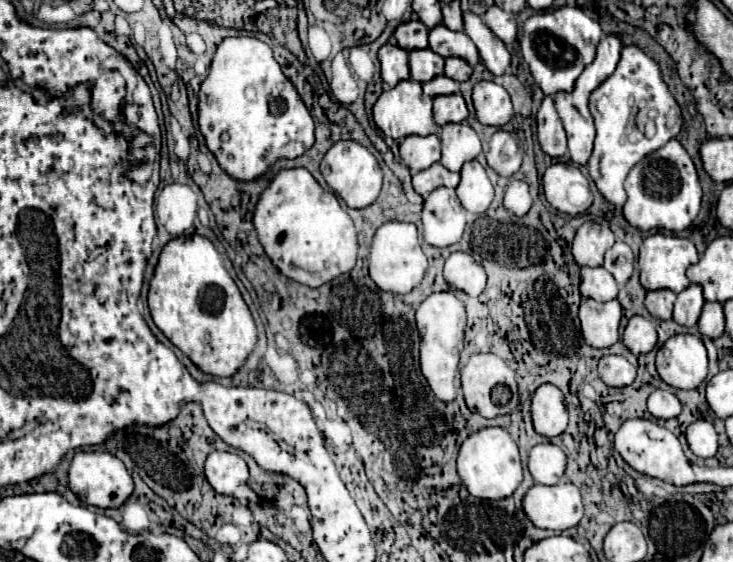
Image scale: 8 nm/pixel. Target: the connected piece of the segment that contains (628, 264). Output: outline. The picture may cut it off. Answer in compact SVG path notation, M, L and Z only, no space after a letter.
M617 240L605 252L605 264L603 264L603 268L609 270L619 284L625 284L631 278L633 264L635 264L635 256L633 256L631 248L625 242L621 242L621 240Z

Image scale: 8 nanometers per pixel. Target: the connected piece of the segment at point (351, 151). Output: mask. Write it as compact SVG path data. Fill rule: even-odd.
M355 140L335 142L321 162L321 174L327 180L327 184L335 190L335 194L339 194L345 200L349 208L365 208L373 204L381 192L381 180L383 180L381 166L377 158Z

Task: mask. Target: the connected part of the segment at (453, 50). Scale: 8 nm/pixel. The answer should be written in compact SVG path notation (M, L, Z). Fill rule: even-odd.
M437 24L429 32L429 48L443 58L447 58L447 56L463 58L471 66L475 66L479 62L479 52L477 52L473 40L465 32L453 32L443 24Z

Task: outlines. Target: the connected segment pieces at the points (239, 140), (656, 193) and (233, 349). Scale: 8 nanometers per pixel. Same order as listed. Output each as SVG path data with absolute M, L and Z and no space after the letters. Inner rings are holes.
M249 34L225 38L217 46L207 78L199 90L199 130L203 132L207 148L215 154L219 166L237 180L253 180L265 174L275 160L297 158L315 144L315 120L309 108L301 100L297 88L293 88L293 82L281 72L271 46ZM225 132L229 134L229 140L221 138Z
M669 140L659 150L645 156L625 180L627 202L623 206L625 220L639 230L671 230L681 232L697 218L701 208L701 184L693 160L679 140Z
M179 236L163 246L147 302L155 326L207 374L233 376L257 342L253 316L223 268L221 254L205 236Z

